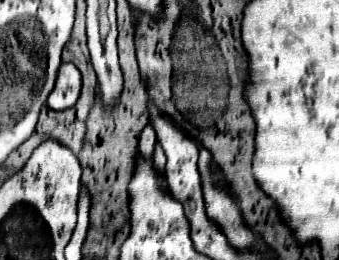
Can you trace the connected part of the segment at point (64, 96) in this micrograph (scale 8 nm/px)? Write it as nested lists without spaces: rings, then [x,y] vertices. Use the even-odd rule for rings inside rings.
[[[62,63],[62,67],[58,69],[56,87],[48,97],[46,105],[56,111],[72,107],[80,95],[80,87],[82,87],[82,75],[78,67],[74,63]]]

